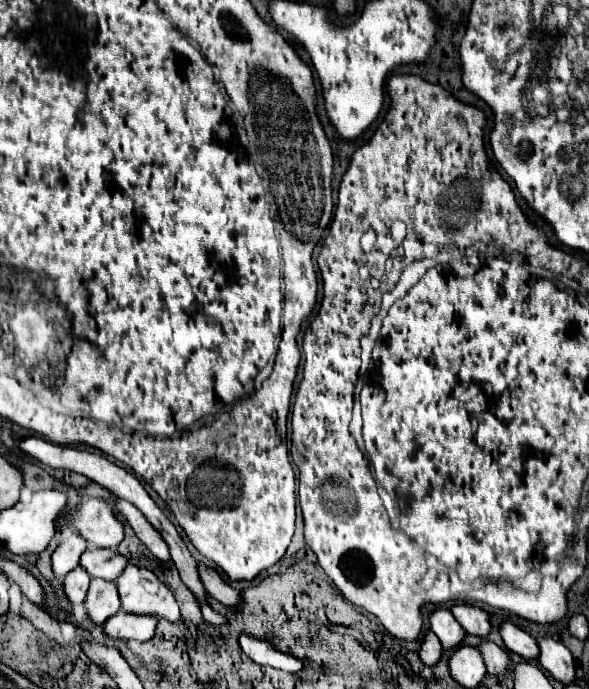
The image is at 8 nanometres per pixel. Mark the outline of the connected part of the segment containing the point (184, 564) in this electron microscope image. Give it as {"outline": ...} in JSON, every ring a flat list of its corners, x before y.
{"outline":[[25,437,25,439,21,439,21,441,17,441,17,449,23,453,23,455,27,455,27,457,31,457,31,459,35,459,35,461,39,461,39,463,43,463,43,465,47,465,47,467,53,467,53,469,65,469,65,471,73,471,73,473,79,473,79,475,85,475,87,479,91,479,93,483,97,483,97,485,101,485,101,487,105,487,105,489,109,489,113,495,117,495,119,499,125,499,125,501,129,501,129,503,133,503,143,515,145,515,145,519,161,533,161,537,163,537,163,541,167,543,167,547,169,547,169,557,171,557,171,561,175,563,175,567,177,567,177,571,179,571,179,577,181,577,181,581,197,595,197,599,201,601,201,611,203,611,203,619,209,623,209,625,219,625,219,623,225,623,225,617,221,615,221,613,215,613,207,603,205,603,205,599,207,599,207,595,205,595,205,591,203,591,203,585,199,583,199,577,197,577,197,571,195,571,195,565,197,565,197,561,191,557,191,553,187,551,187,547,185,547,185,543,183,543,183,539,179,537,179,533,177,533,177,529,175,529,175,525,163,515,163,511,155,505,155,501,147,495,147,491,143,489,143,485,141,485,141,481,135,477,135,475,131,475,131,473,127,473,125,469,121,469,119,465,115,465,115,463,111,463,107,457,103,457,103,455,99,455,99,453,89,453,89,451,81,451,81,449,75,449,75,447,59,447,59,445,53,445,53,443,47,443,45,439,41,439,41,437]]}

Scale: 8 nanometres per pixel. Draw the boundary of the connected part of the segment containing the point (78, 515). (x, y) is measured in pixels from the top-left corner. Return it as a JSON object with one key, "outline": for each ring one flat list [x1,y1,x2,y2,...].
{"outline":[[83,499,71,515,71,527,87,541,87,547,115,549,123,539,123,523,101,499]]}

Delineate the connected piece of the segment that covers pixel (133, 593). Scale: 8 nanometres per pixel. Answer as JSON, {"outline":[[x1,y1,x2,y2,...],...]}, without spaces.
{"outline":[[127,565,117,579,117,591,125,613,153,615,171,623,181,615,173,593,147,569]]}

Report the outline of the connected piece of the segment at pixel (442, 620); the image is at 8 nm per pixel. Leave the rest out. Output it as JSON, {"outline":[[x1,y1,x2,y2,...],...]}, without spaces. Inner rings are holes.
{"outline":[[447,609,433,611,429,615,429,627,437,635,441,647,445,651,451,647,457,647,461,643,461,639,465,637,463,627,459,627,459,623,455,623,455,617]]}

